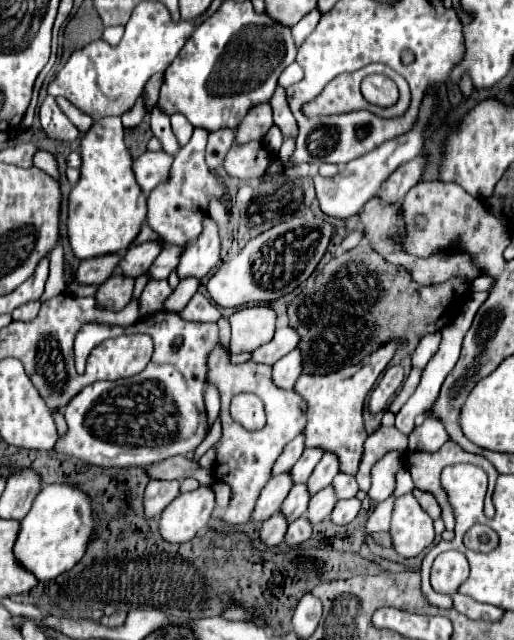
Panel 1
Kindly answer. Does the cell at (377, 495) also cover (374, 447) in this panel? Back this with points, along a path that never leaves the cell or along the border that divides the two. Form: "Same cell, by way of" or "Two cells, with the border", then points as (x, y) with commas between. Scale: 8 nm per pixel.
Two cells, with the border (367, 492), (372, 484), (371, 468), (382, 457), (385, 457), (392, 451), (403, 454)

